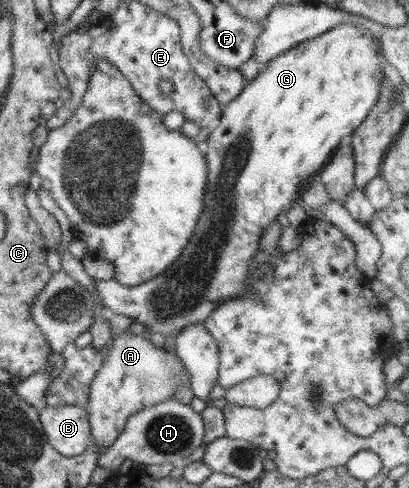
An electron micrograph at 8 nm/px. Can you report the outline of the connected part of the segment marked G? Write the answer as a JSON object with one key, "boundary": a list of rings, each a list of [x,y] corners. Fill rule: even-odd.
{"boundary":[[[341,24],[333,28],[330,32],[325,32],[316,38],[311,38],[310,40],[305,40],[297,44],[294,48],[288,50],[288,52],[268,62],[265,69],[259,71],[256,78],[249,81],[239,96],[223,107],[218,122],[211,127],[211,133],[208,136],[208,152],[204,154],[206,161],[208,161],[206,190],[204,190],[204,194],[206,194],[206,196],[204,196],[204,212],[202,212],[202,216],[200,216],[200,220],[198,220],[198,224],[196,224],[196,230],[194,230],[194,234],[192,234],[192,238],[190,238],[190,244],[184,247],[180,258],[176,258],[176,260],[164,270],[164,274],[151,278],[142,284],[124,286],[114,278],[106,281],[95,281],[93,279],[96,290],[102,299],[102,304],[116,312],[116,314],[132,317],[135,322],[145,324],[145,326],[149,328],[148,332],[159,332],[162,335],[176,335],[189,324],[203,322],[203,320],[208,318],[210,314],[212,314],[212,311],[223,302],[241,298],[243,294],[247,294],[247,292],[249,292],[249,284],[251,283],[248,266],[252,263],[255,253],[259,252],[258,241],[262,233],[266,232],[266,228],[268,228],[274,220],[277,220],[277,216],[281,212],[285,212],[286,208],[290,208],[290,205],[299,199],[305,182],[321,172],[322,168],[324,168],[331,159],[337,147],[356,131],[356,127],[364,122],[370,109],[376,104],[380,94],[381,82],[385,77],[384,69],[380,67],[382,56],[379,42],[377,42],[378,39],[379,38],[373,36],[371,30],[367,30],[367,28],[361,28],[361,26],[357,26],[357,24]]]}

